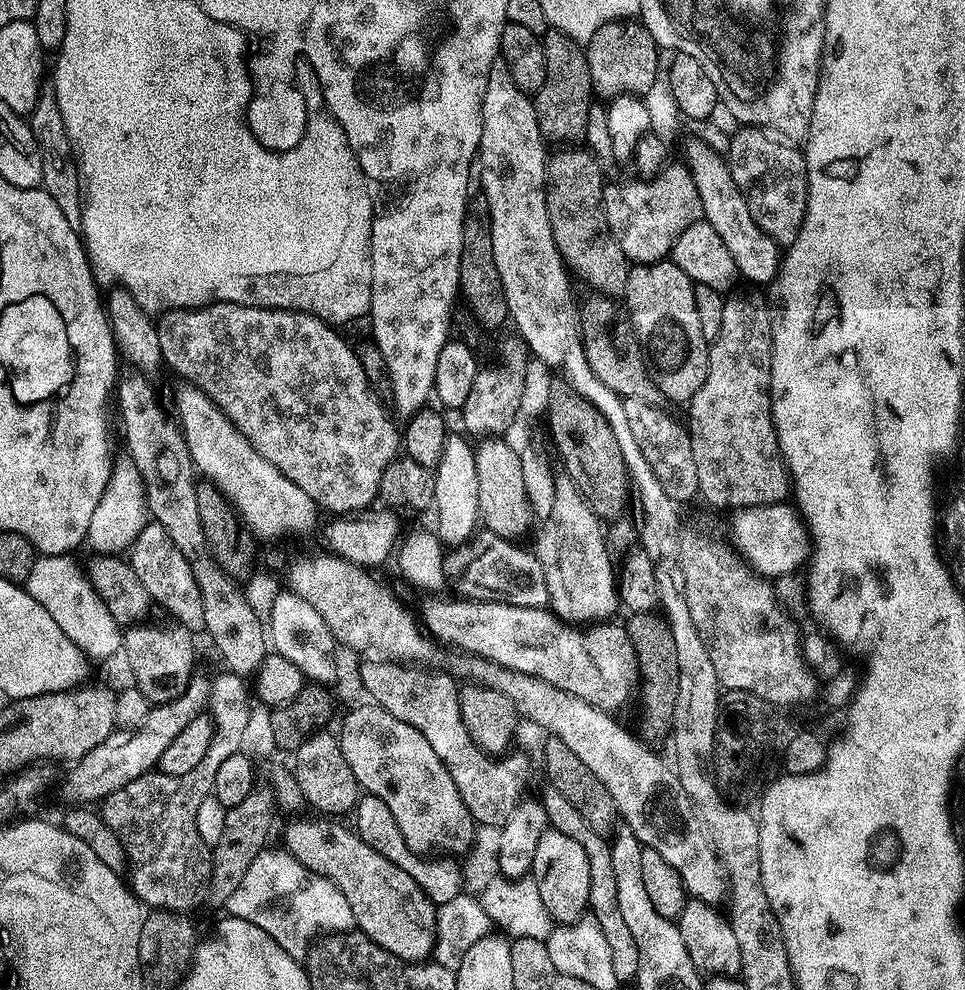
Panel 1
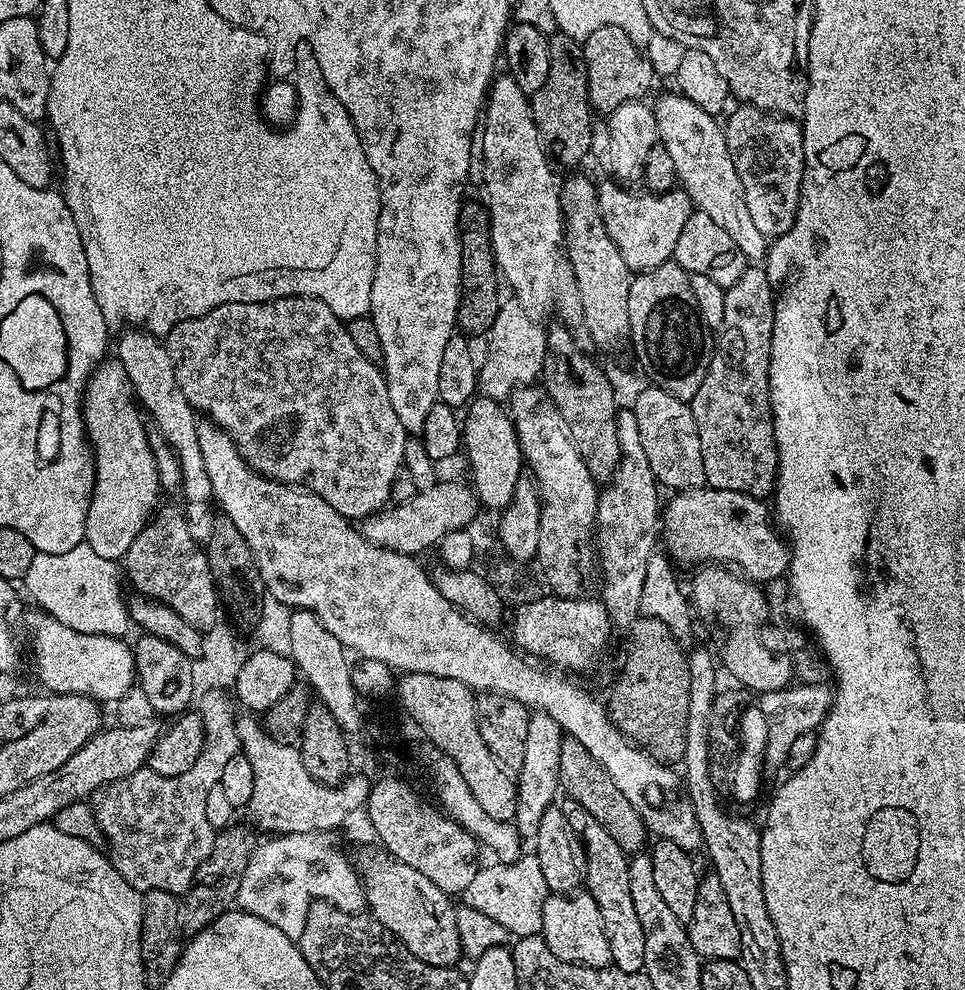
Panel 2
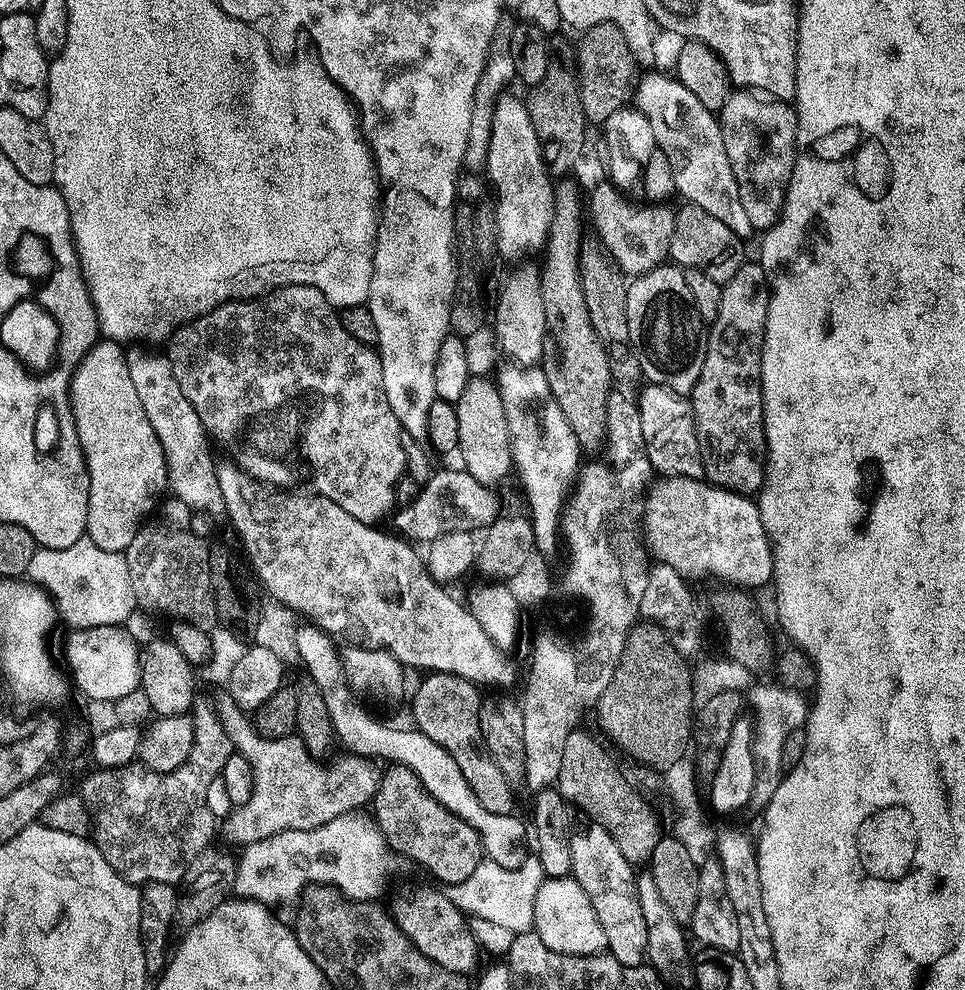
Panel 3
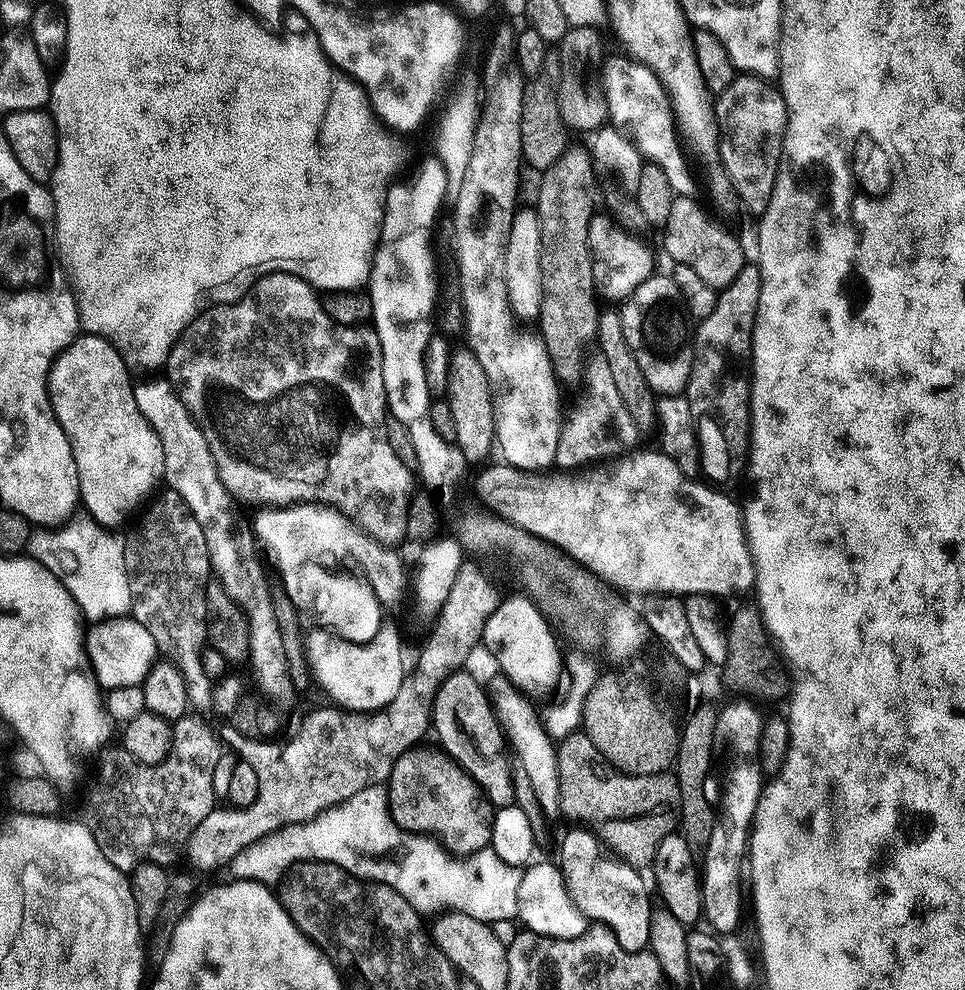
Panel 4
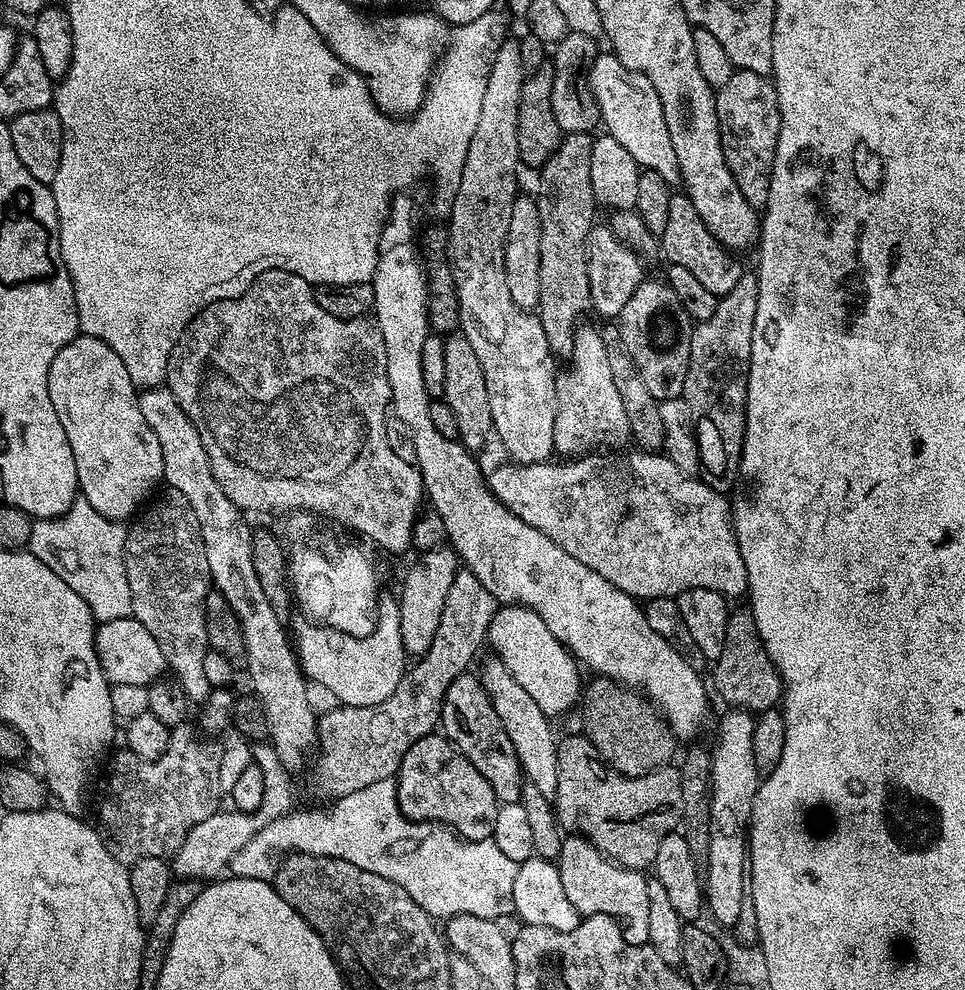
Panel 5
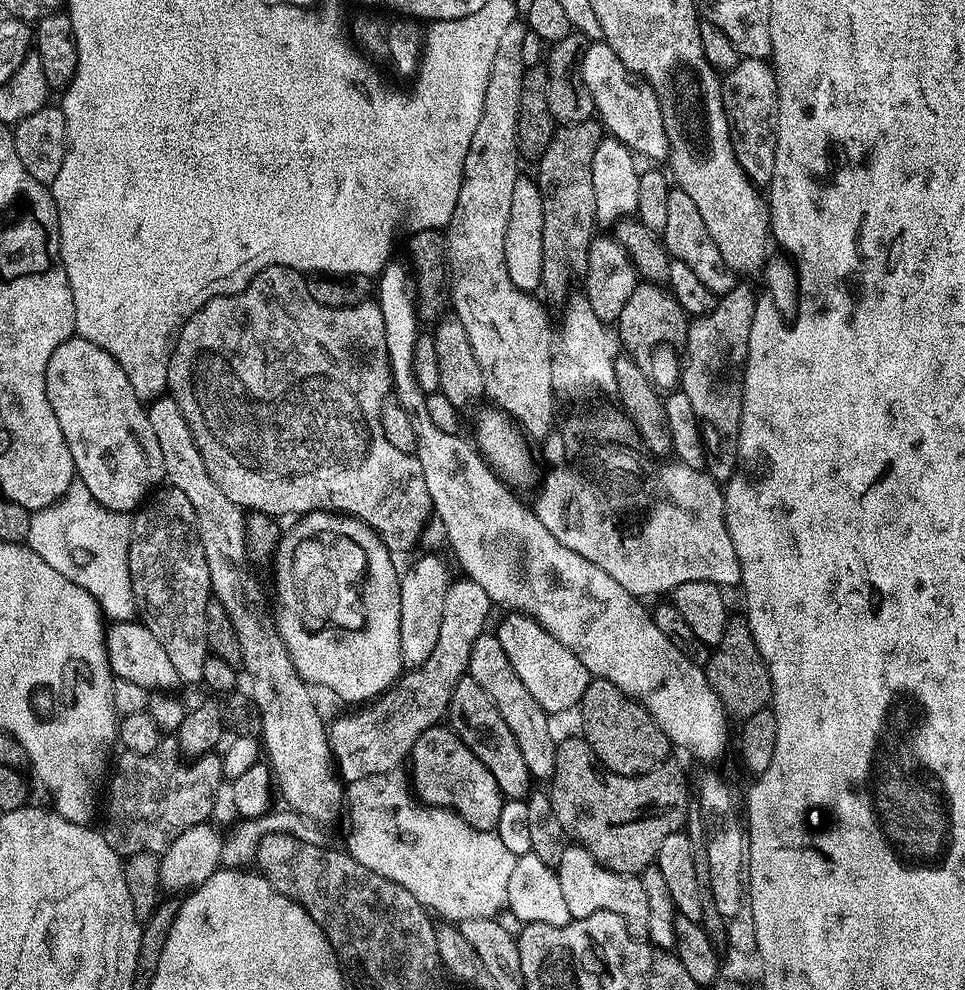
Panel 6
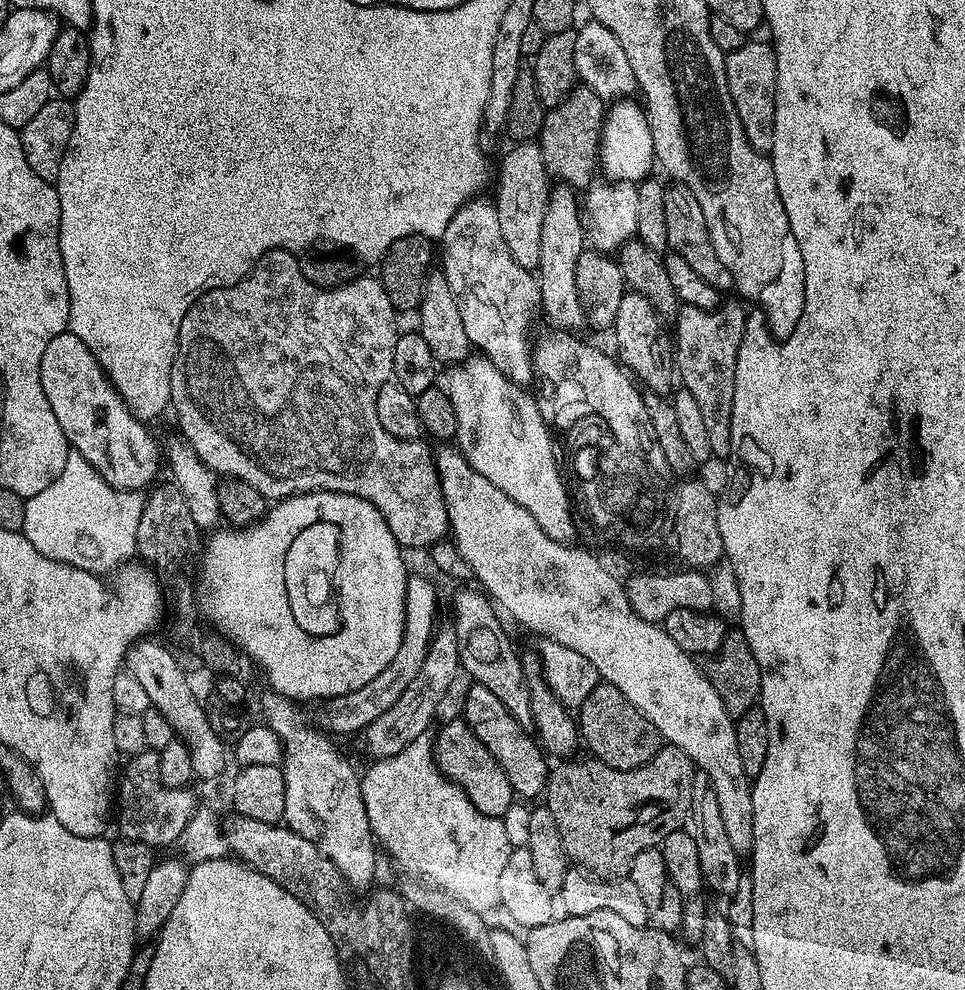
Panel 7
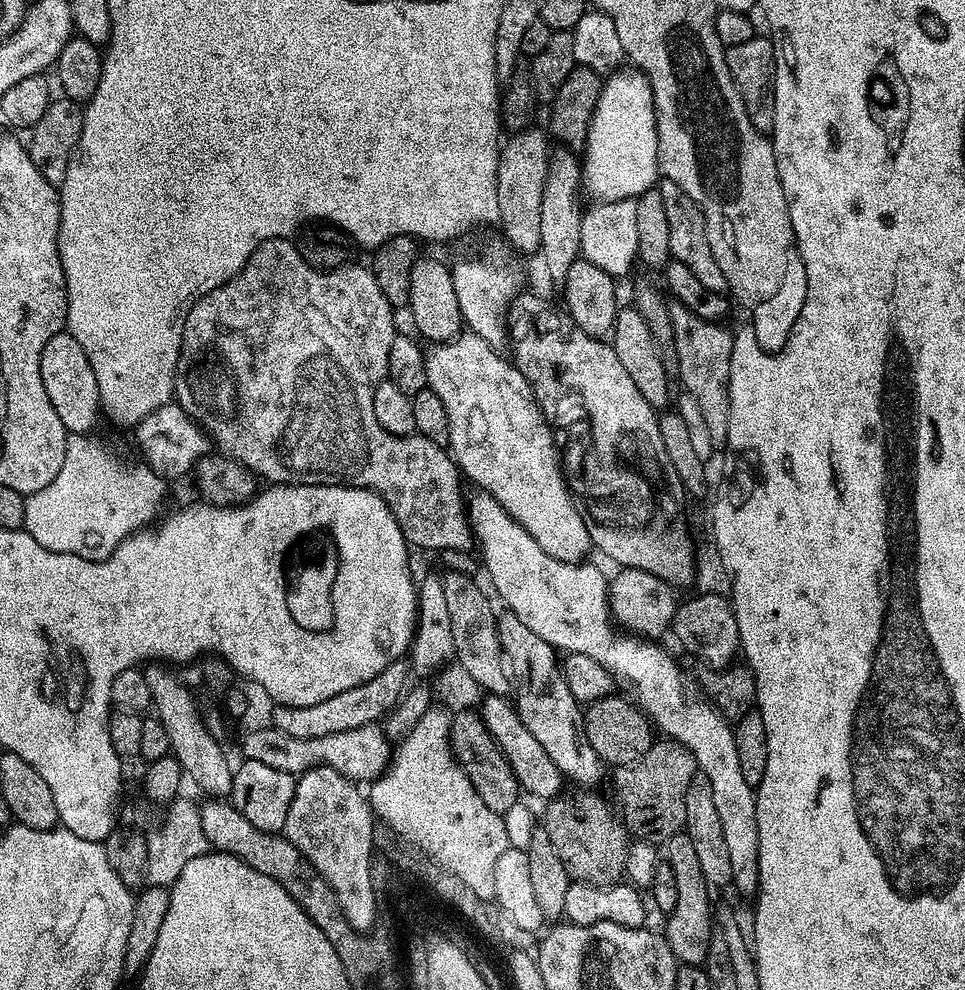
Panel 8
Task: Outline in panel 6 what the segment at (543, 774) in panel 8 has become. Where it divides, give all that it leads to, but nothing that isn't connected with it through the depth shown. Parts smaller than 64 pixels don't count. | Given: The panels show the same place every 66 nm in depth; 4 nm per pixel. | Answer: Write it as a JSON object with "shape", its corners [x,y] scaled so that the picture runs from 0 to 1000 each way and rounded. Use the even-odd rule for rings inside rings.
{"shape":[[[481,682],[473,692],[465,711],[464,727],[467,727],[465,730],[468,737],[476,741],[483,754],[487,755],[512,783],[525,807],[544,807],[550,801],[551,785],[548,775],[545,774],[545,768],[528,738],[528,733],[509,708],[508,701],[491,689],[489,683]]]}

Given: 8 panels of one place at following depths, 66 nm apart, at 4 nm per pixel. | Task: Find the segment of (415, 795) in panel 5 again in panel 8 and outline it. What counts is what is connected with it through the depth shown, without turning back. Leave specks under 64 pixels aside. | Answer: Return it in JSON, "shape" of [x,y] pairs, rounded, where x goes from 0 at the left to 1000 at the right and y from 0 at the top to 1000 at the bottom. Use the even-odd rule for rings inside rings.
{"shape":[[[485,715],[469,722],[468,760],[473,763],[473,769],[483,778],[487,790],[491,790],[491,798],[495,798],[499,810],[504,810],[508,818],[521,822],[540,807],[541,797],[534,780],[509,743],[508,737],[501,731],[496,718]]]}

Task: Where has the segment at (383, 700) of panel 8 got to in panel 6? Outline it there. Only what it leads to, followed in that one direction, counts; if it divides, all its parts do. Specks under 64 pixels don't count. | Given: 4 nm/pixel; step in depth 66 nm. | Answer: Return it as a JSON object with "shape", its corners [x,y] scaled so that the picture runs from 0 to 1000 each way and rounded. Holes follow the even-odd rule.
{"shape":[[[440,559],[416,579],[413,607],[413,661],[416,672],[428,676],[446,664],[455,643],[458,629],[460,602],[466,589],[466,582],[455,561]]]}

